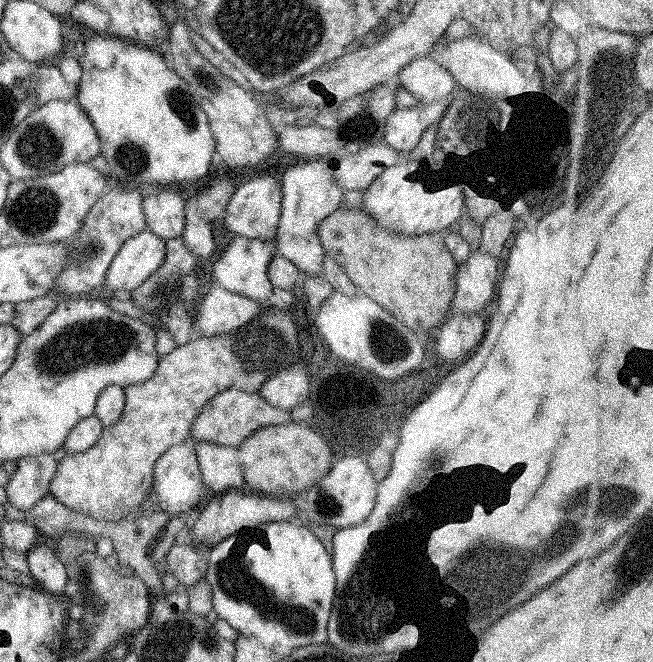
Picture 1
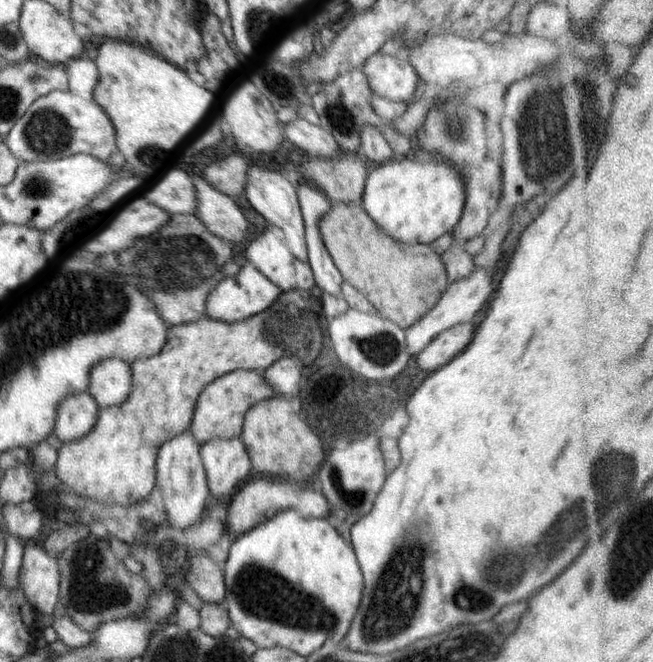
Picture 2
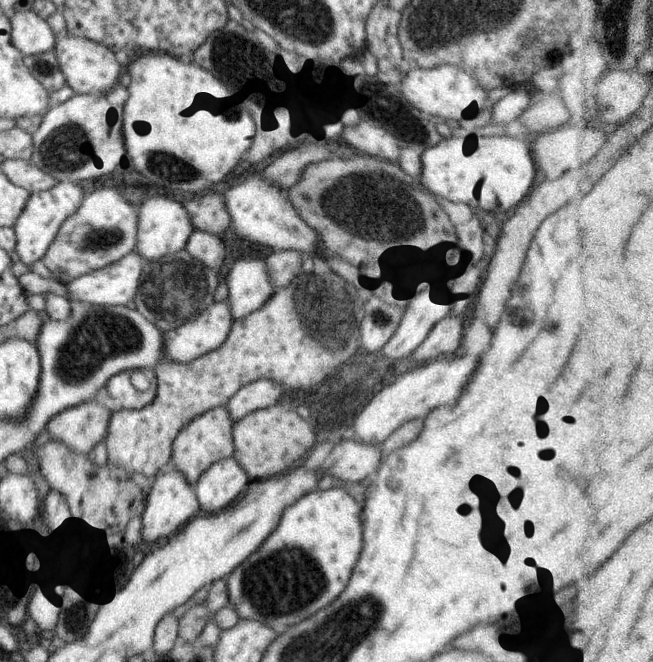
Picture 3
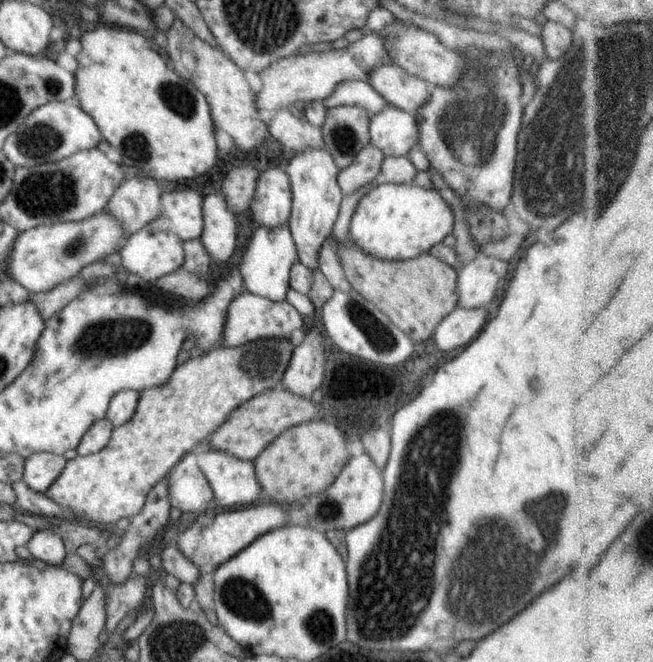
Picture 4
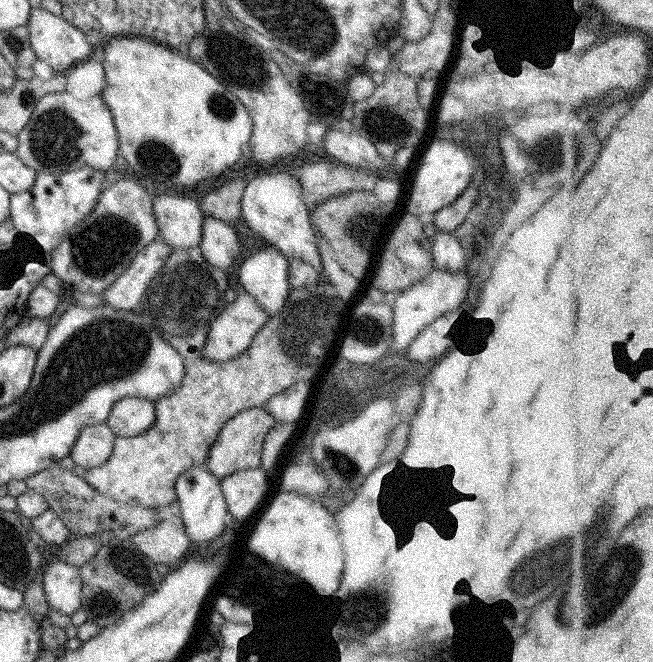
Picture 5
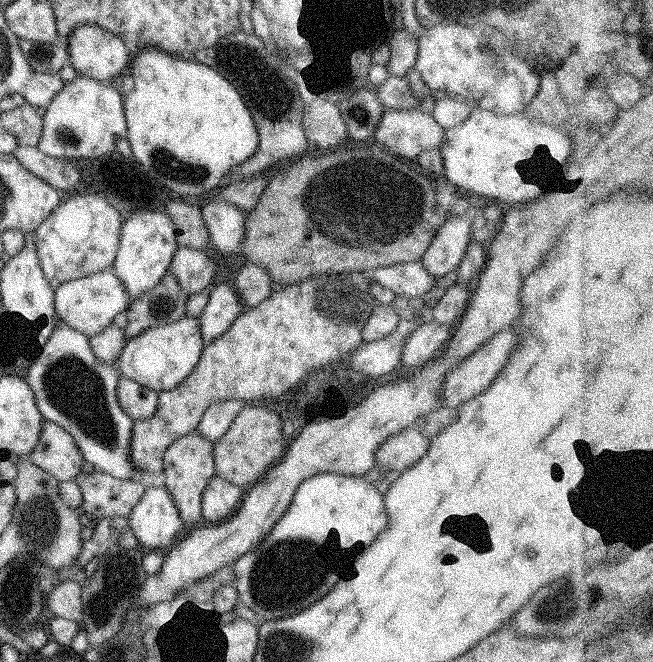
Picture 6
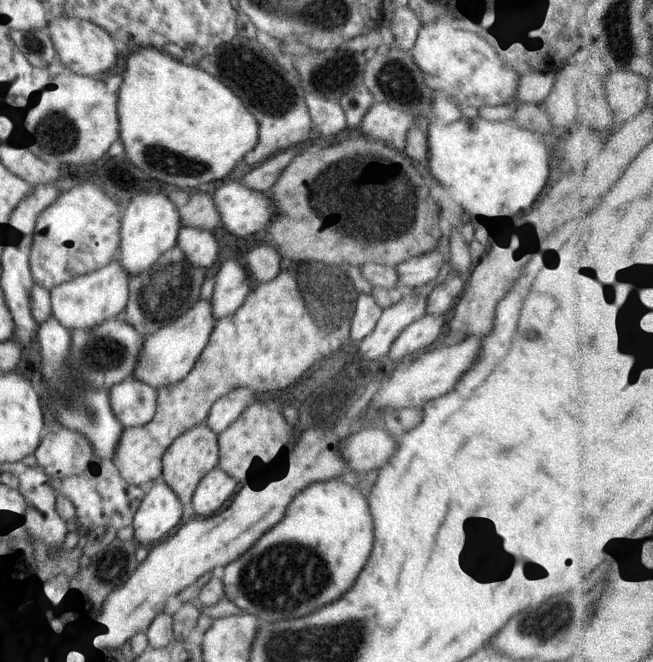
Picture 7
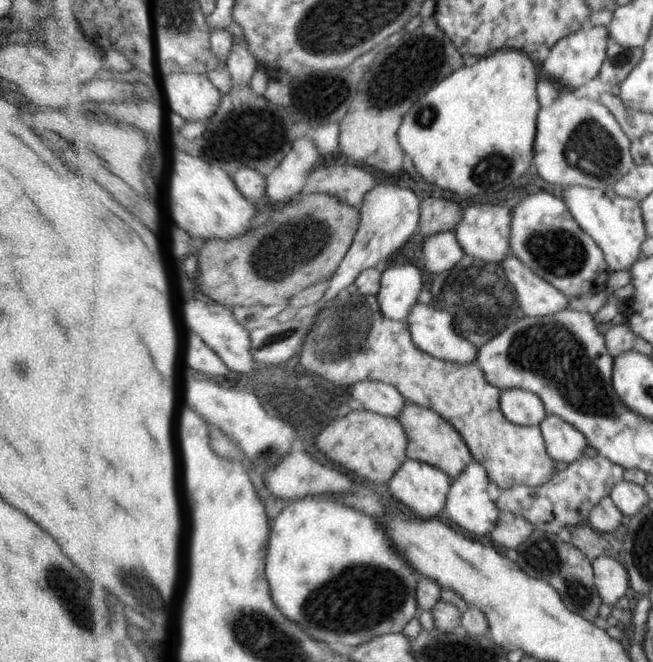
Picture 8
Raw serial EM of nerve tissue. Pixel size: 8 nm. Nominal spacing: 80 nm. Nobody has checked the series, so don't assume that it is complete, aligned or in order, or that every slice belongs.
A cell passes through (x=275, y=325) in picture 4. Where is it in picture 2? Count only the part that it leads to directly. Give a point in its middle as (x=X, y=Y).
(x=240, y=298)

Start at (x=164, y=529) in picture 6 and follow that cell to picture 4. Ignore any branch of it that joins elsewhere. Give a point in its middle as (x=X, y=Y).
(x=190, y=493)

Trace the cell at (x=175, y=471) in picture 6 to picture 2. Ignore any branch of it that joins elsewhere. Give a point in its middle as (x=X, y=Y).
(x=222, y=409)

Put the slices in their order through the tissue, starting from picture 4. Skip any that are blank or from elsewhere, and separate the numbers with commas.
4, 1, 2, 5, 8, 3, 7, 6

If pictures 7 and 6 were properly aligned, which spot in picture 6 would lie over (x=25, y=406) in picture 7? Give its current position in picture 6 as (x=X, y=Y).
(x=22, y=400)

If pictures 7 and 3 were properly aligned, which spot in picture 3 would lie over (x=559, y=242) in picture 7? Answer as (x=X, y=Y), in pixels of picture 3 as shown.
(x=561, y=224)

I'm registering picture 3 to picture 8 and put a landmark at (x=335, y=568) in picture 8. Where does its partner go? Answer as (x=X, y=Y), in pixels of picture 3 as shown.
(x=296, y=553)

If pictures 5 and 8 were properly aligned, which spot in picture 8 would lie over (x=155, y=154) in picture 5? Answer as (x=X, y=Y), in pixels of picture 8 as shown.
(x=499, y=162)

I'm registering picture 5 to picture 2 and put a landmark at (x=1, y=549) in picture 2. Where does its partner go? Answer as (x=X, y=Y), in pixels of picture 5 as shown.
(x=23, y=555)

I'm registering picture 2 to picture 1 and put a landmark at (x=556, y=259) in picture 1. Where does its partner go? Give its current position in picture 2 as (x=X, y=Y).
(x=572, y=249)

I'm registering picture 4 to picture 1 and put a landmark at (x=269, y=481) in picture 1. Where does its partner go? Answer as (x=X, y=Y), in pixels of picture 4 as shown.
(x=279, y=480)

